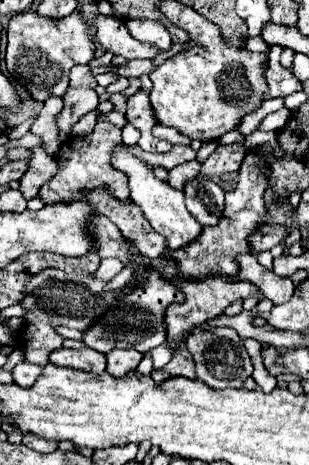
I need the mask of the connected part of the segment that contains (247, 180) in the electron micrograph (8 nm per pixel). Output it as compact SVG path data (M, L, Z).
M251 150L241 164L237 188L225 194L227 208L221 216L221 222L217 226L203 228L201 236L193 244L179 248L175 252L169 252L177 260L181 276L205 278L209 274L219 274L219 272L225 276L237 276L237 256L241 252L249 252L249 236L257 230L257 226L261 226L261 220L265 218L265 212L267 212L263 202L263 194L267 190L265 172L267 172L265 160L257 156L255 150Z

